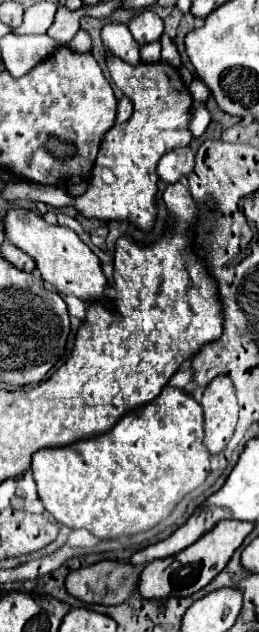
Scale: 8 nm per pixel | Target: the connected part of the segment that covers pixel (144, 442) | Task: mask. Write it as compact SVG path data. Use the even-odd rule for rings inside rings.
M166 386L156 400L140 408L140 414L126 414L112 430L66 448L38 450L32 458L38 498L58 524L84 528L102 540L110 540L120 534L146 532L166 520L176 504L206 480L210 472L210 454L202 444L202 424L202 406L184 390Z

